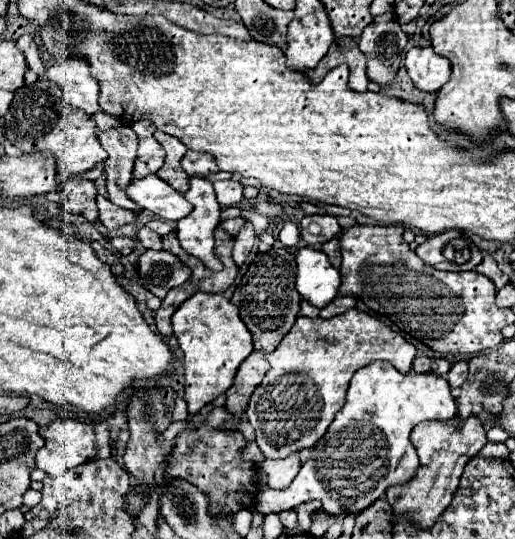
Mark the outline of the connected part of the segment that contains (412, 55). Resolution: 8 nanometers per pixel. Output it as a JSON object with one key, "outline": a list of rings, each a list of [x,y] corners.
{"outline":[[[431,46],[411,48],[405,56],[405,68],[415,88],[423,92],[439,92],[451,76],[451,64],[437,56]]]}

